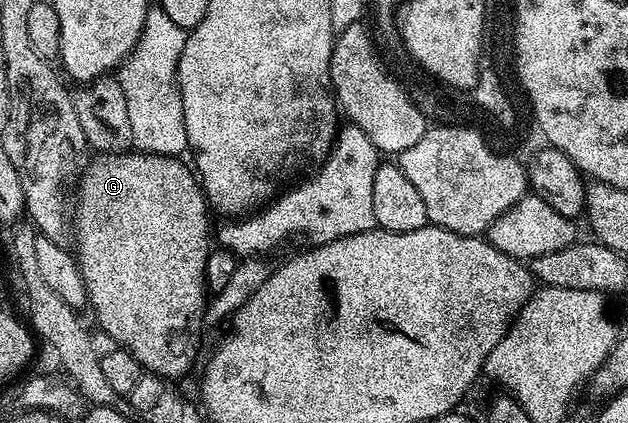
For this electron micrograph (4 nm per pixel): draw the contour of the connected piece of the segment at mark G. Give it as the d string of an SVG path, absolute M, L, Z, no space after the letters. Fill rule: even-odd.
M128 149L118 154L98 154L97 160L90 162L84 168L80 176L81 188L77 191L77 215L75 211L75 239L77 235L77 247L75 246L75 258L81 276L85 282L85 297L88 306L93 306L93 315L97 323L114 339L118 348L130 351L139 361L139 365L150 375L158 375L159 378L172 381L181 379L193 367L197 359L197 338L201 335L201 327L205 323L207 310L207 284L205 282L205 270L211 250L211 227L209 231L209 215L211 208L206 200L205 192L201 189L198 176L191 170L188 162L172 155L148 155L146 151Z

